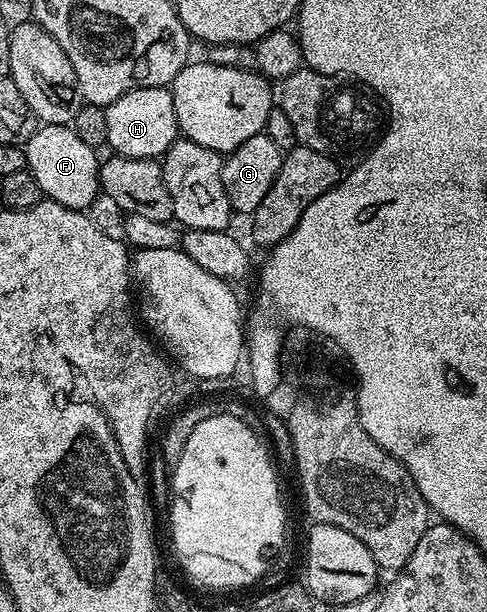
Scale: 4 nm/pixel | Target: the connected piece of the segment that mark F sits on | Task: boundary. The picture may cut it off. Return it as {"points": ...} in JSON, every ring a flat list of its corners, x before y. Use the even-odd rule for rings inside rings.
{"points":[[40,125,36,129,35,135,26,142,25,149,27,151,27,169,30,170,31,175,35,177,37,184,50,201,65,204,65,208,86,211,91,208,87,206,94,204,95,197,100,197,99,168,101,162,100,159,95,159,96,147,85,144,85,140,81,140,81,136,77,136,77,132,72,130,70,125]]}

